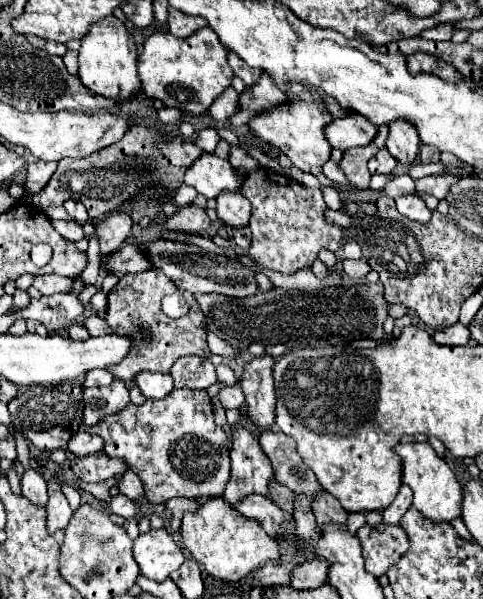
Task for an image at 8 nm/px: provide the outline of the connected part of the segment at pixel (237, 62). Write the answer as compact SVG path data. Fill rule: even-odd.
M229 55L229 65L231 65L233 73L235 73L239 79L245 81L247 87L257 85L257 81L259 81L259 77L261 77L261 71L259 71L259 69L247 67L247 65L237 57L237 55Z

